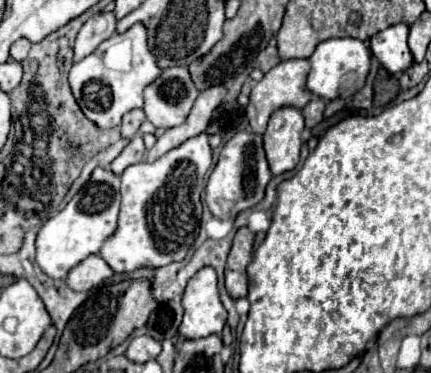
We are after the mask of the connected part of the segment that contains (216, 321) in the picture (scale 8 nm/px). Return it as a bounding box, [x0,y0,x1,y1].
[179,267,227,339]

